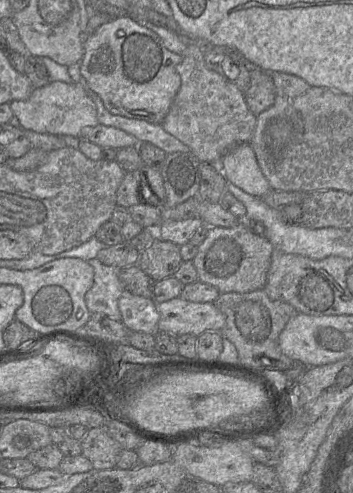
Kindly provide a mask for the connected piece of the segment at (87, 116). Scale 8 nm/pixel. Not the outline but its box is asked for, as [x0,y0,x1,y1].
[9,81,100,137]

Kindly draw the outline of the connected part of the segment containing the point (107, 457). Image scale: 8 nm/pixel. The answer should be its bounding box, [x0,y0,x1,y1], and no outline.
[81,426,121,470]

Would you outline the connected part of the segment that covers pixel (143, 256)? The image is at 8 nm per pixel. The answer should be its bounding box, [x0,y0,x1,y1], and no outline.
[137,236,183,281]

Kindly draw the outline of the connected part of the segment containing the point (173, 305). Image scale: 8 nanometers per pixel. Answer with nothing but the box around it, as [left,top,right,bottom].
[156,297,225,336]

